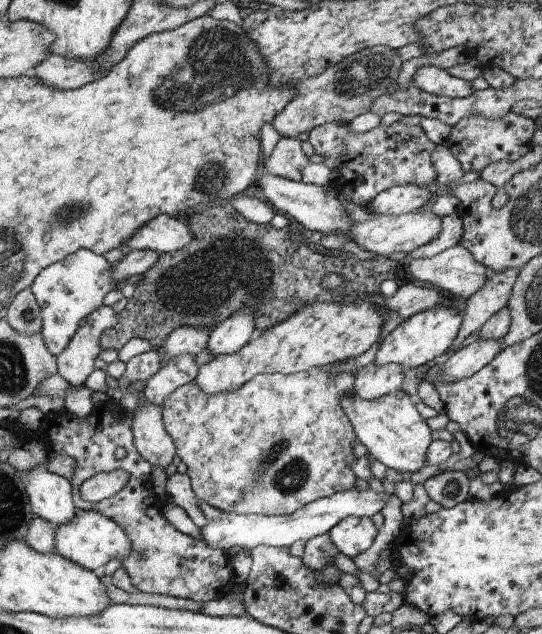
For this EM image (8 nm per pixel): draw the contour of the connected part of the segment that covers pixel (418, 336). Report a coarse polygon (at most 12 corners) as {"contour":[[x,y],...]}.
{"contour":[[438,305],[381,335],[373,362],[418,367],[442,355],[461,326]]}

